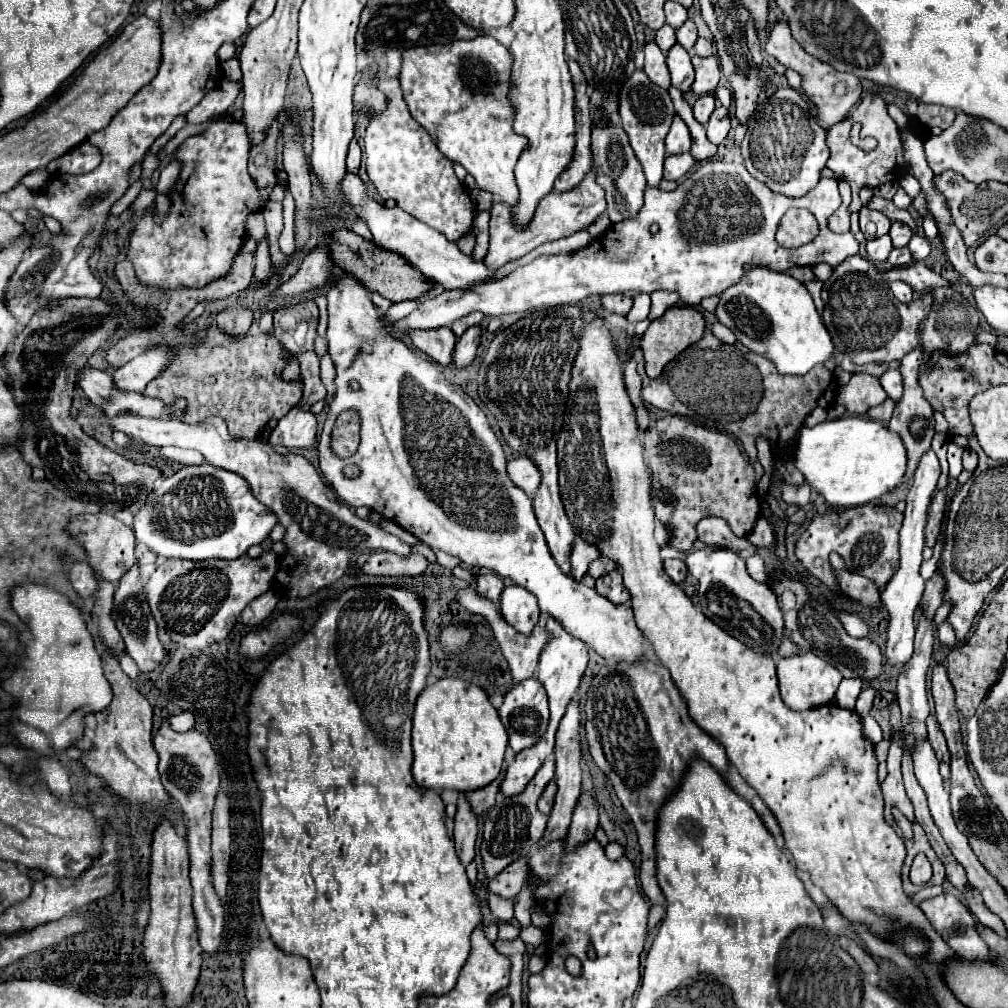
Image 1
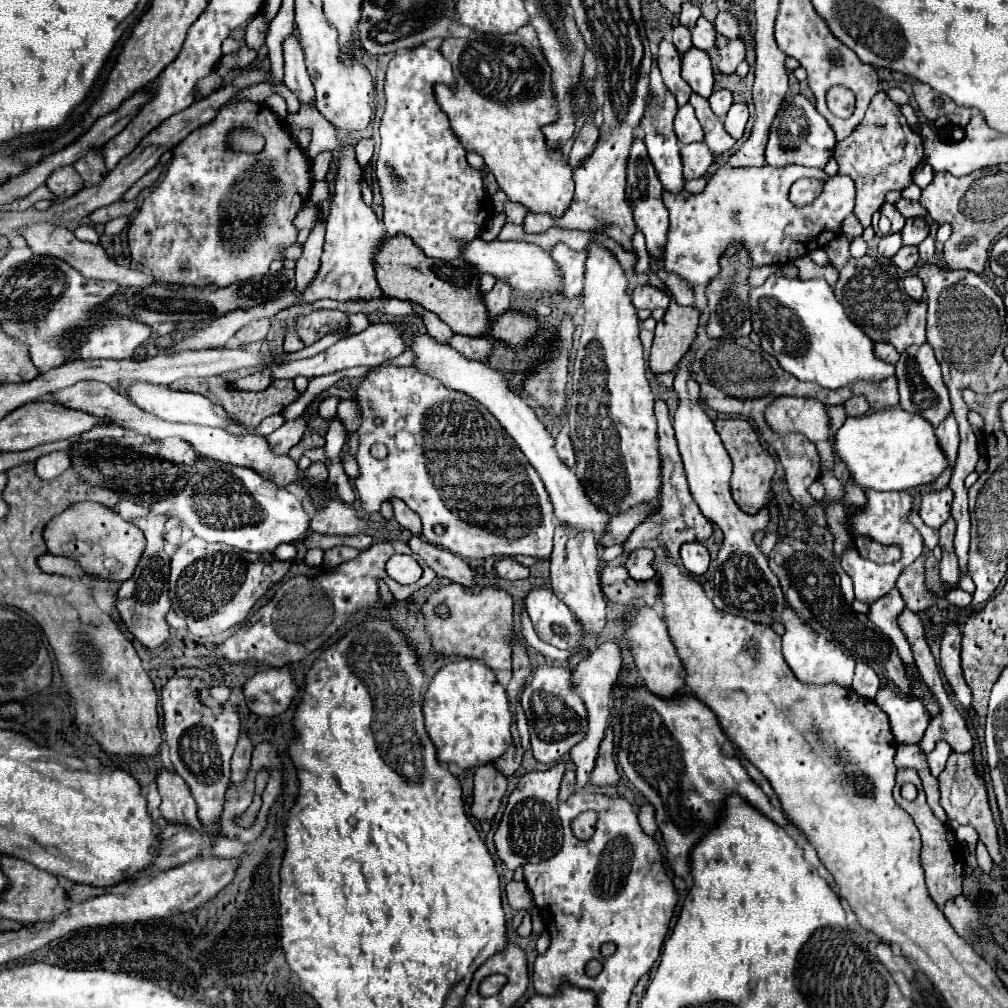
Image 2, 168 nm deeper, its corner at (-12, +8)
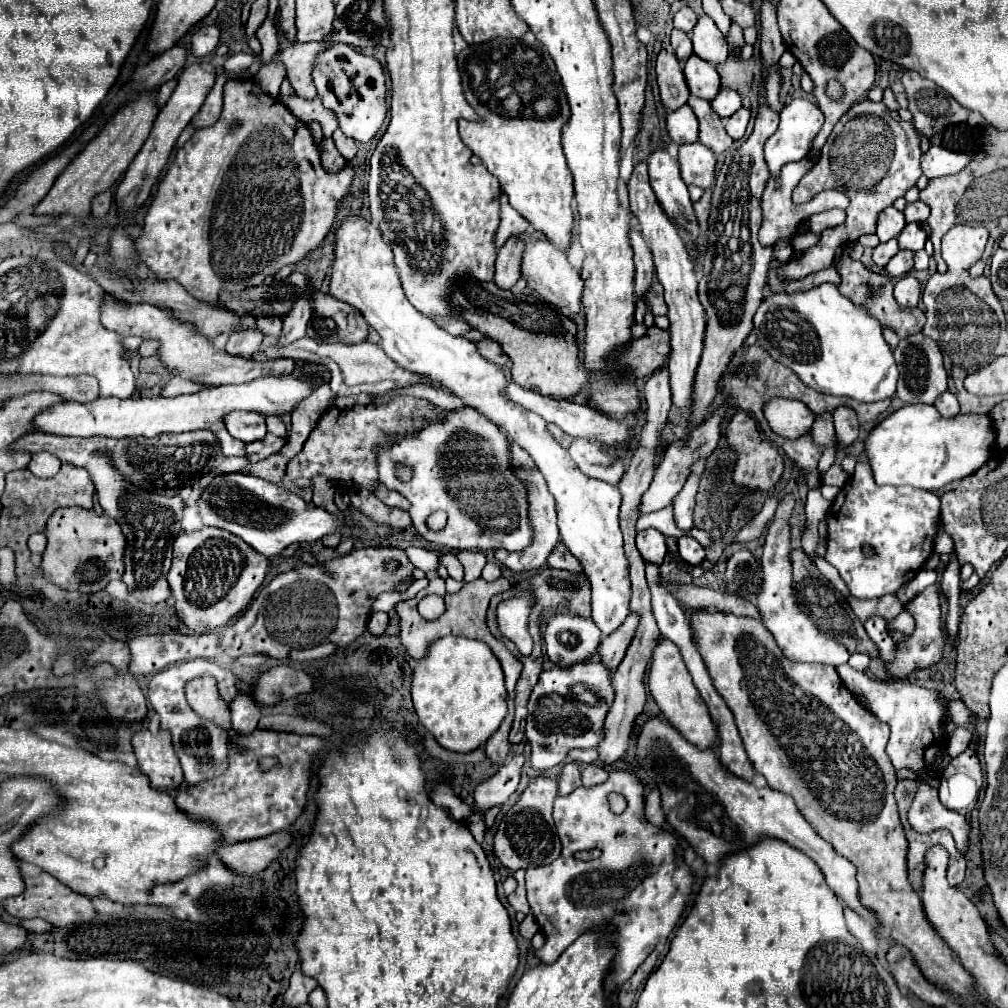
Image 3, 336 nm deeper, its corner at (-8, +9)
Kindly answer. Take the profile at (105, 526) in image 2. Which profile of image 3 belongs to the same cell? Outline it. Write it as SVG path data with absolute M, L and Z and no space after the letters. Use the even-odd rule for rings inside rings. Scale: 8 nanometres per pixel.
M65 507L49 517L43 533L47 537L47 549L43 553L41 569L49 573L51 581L61 589L95 593L105 589L109 581L121 579L127 539L123 537L119 523L111 517L79 507Z

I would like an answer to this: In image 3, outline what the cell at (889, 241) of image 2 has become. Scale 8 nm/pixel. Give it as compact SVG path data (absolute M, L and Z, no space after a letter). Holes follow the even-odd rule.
M891 239L887 243L879 243L875 249L873 249L873 261L875 265L879 267L885 267L889 263L889 259L899 251L897 247L897 239Z

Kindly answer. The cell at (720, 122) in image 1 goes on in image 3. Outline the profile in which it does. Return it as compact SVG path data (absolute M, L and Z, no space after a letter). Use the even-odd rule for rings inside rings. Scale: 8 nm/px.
M741 107L735 115L731 115L729 119L725 119L725 131L737 141L737 139L743 137L747 123L749 123L749 111L745 107Z

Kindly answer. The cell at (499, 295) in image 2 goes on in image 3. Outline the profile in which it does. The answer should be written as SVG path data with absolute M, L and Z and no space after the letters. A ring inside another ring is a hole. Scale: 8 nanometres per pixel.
M511 237L499 249L495 259L495 277L493 277L493 283L499 285L499 289L511 289L519 281L521 277L519 261L521 261L523 247L525 247L523 241L519 241L517 237Z

